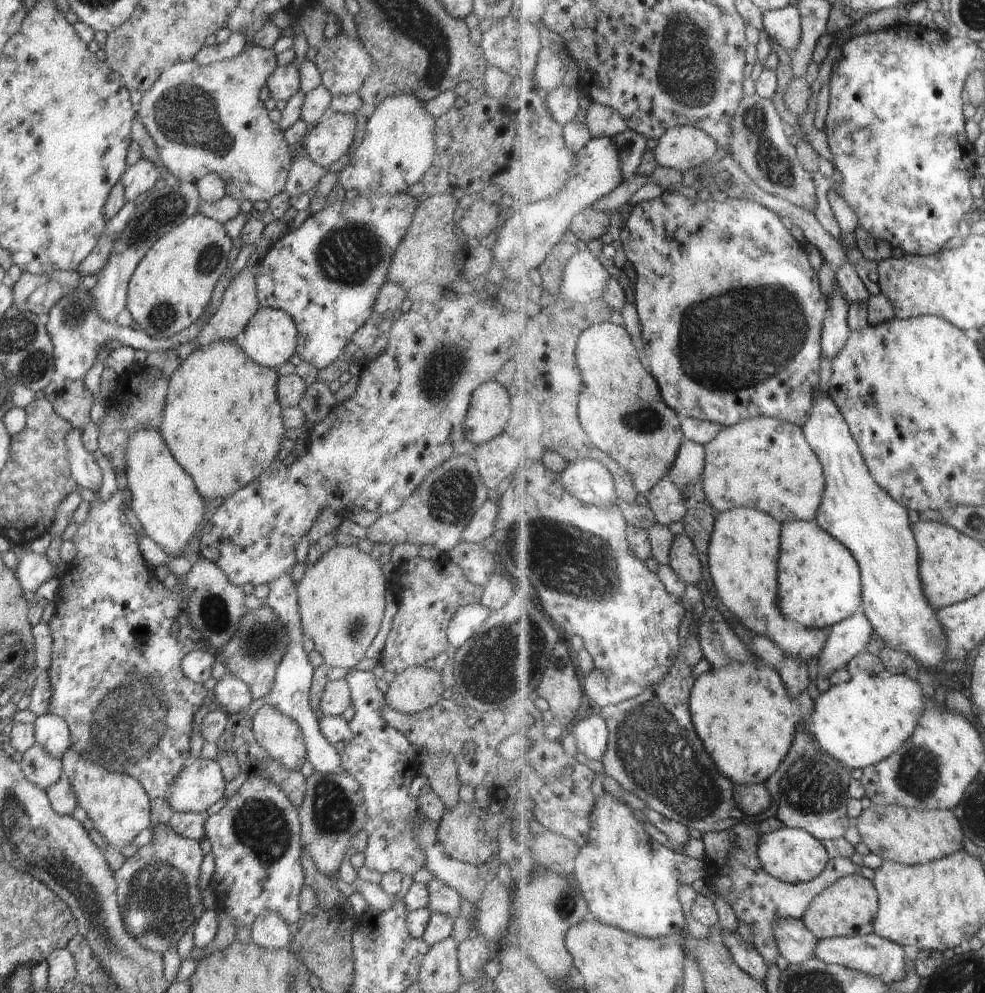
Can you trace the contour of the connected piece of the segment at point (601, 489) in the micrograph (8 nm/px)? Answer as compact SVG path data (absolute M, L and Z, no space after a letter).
M584 458L563 473L567 490L585 504L614 506L618 496L612 472L600 460Z

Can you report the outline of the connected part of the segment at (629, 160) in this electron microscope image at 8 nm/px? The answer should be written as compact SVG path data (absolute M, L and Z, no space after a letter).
M629 129L616 137L615 140L618 142L620 153L623 156L624 177L628 179L638 175L638 170L644 163L644 156L648 150L648 139Z

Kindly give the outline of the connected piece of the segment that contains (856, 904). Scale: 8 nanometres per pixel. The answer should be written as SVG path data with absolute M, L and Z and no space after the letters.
M851 875L838 880L812 904L804 918L805 924L820 940L835 937L867 936L875 933L875 923L879 919L881 899L875 882L866 876Z

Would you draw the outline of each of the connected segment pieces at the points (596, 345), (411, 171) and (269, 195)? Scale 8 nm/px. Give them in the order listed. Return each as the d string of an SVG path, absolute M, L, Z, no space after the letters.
M606 320L588 328L579 339L577 360L585 383L579 416L592 443L618 460L635 477L638 493L647 496L675 468L686 437L678 412L666 404L656 378L642 364L638 348L634 346L635 340L625 327Z
M406 92L382 100L366 122L366 135L350 164L338 172L338 182L346 191L358 190L359 194L389 194L406 192L410 186L422 181L436 156L435 119L426 112L424 103Z
M248 45L244 52L240 52L238 56L233 58L228 58L225 60L220 60L219 62L214 62L210 65L198 64L196 60L180 62L176 65L172 65L170 69L162 72L162 75L156 83L147 92L143 93L142 101L139 103L137 114L140 116L138 120L142 122L142 126L146 128L149 136L152 136L154 140L154 145L156 146L158 156L161 160L163 166L170 172L173 176L176 176L180 181L187 181L196 183L200 178L206 176L206 174L213 173L224 181L227 188L227 195L232 196L241 205L245 201L250 202L269 202L278 196L283 191L285 191L285 185L287 182L287 177L290 172L290 168L293 162L293 157L290 154L288 145L285 142L283 131L280 129L277 123L272 123L269 120L268 111L265 108L265 104L260 100L259 93L262 90L262 86L267 85L268 76L276 70L277 55L274 50L262 48L260 46Z

